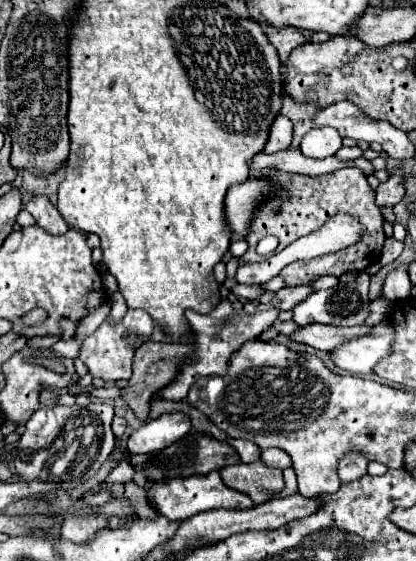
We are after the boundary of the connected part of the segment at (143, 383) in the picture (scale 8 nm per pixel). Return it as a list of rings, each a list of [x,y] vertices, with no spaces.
[[[146,341],[134,351],[134,365],[132,365],[132,377],[128,379],[128,385],[120,389],[120,397],[130,405],[134,415],[148,417],[148,405],[156,391],[166,387],[178,373],[182,359],[192,351],[190,345],[166,345],[166,343],[152,343]]]

